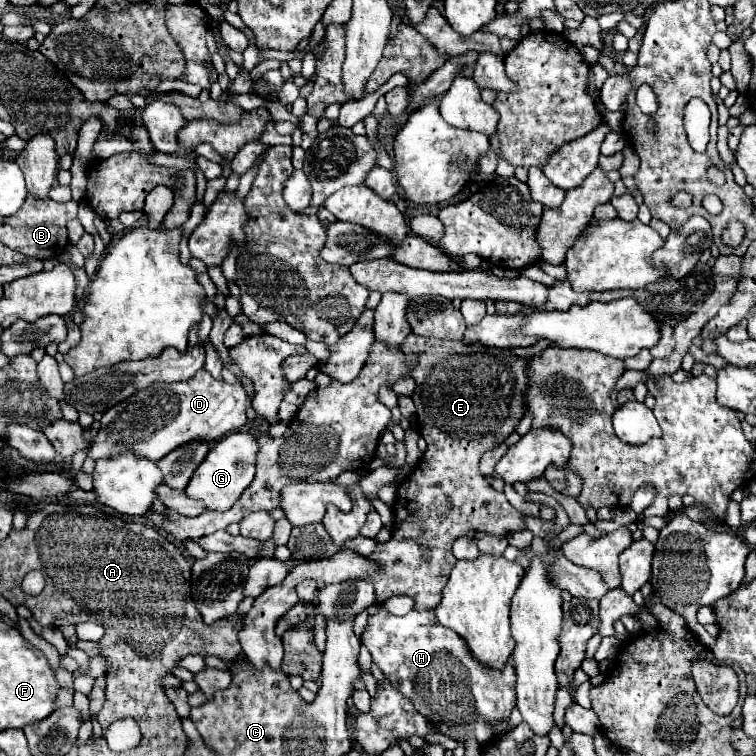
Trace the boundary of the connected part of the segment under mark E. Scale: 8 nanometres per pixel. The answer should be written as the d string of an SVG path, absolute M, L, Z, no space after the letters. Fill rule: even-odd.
M410 334L402 344L406 344L404 352L406 352L410 358L412 358L414 354L418 356L418 360L414 360L414 364L410 364L410 366L412 366L412 378L416 380L416 392L414 392L412 400L414 400L414 404L416 404L416 412L418 412L418 420L420 420L420 434L422 434L422 438L426 440L428 448L426 448L422 460L420 460L422 464L418 462L416 468L414 468L414 472L412 472L410 476L406 476L406 478L402 480L400 488L398 488L396 504L394 504L394 508L392 508L392 510L394 510L394 516L396 516L394 530L392 530L392 538L390 538L388 542L384 542L384 544L378 544L376 550L370 554L370 560L382 564L382 570L372 578L372 584L374 584L374 588L376 588L376 598L378 598L378 602L384 602L386 598L390 598L390 596L394 596L394 594L408 594L408 596L414 598L416 610L424 610L424 608L434 608L434 606L438 606L438 600L442 598L442 588L444 588L444 584L448 582L450 570L452 570L454 564L456 564L456 558L454 558L454 554L452 554L452 542L454 542L458 536L464 536L470 528L474 528L476 532L488 532L488 534L494 534L494 536L506 536L506 534L510 534L510 532L524 532L524 530L526 530L526 516L520 514L516 508L510 506L510 502L506 500L504 492L498 492L498 490L494 490L494 488L488 484L486 476L482 476L482 472L480 472L478 466L480 466L482 454L488 452L488 450L492 450L492 448L496 448L498 444L502 444L502 442L516 430L520 418L526 414L524 392L526 392L526 382L530 382L530 378L528 378L528 358L516 356L516 354L512 354L510 350L490 348L490 346L486 346L486 344L480 344L480 342L466 344L466 342L450 342L450 340L424 338L424 336L414 336L414 334ZM424 546L428 546L428 548L432 550L428 560L422 560L422 548L424 548Z

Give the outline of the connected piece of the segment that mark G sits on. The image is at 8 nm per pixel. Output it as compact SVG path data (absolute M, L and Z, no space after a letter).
M230 432L210 448L208 456L204 458L204 462L198 466L192 480L188 482L186 494L196 500L202 500L208 510L228 510L254 480L256 452L258 452L258 444L252 434Z

